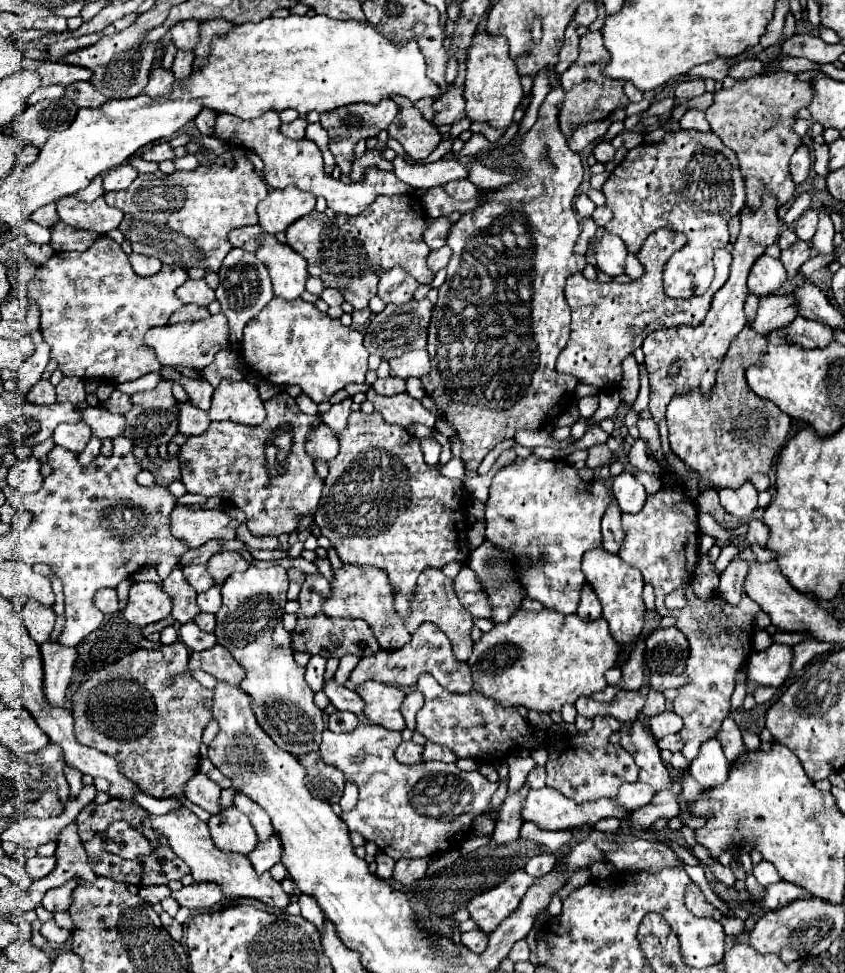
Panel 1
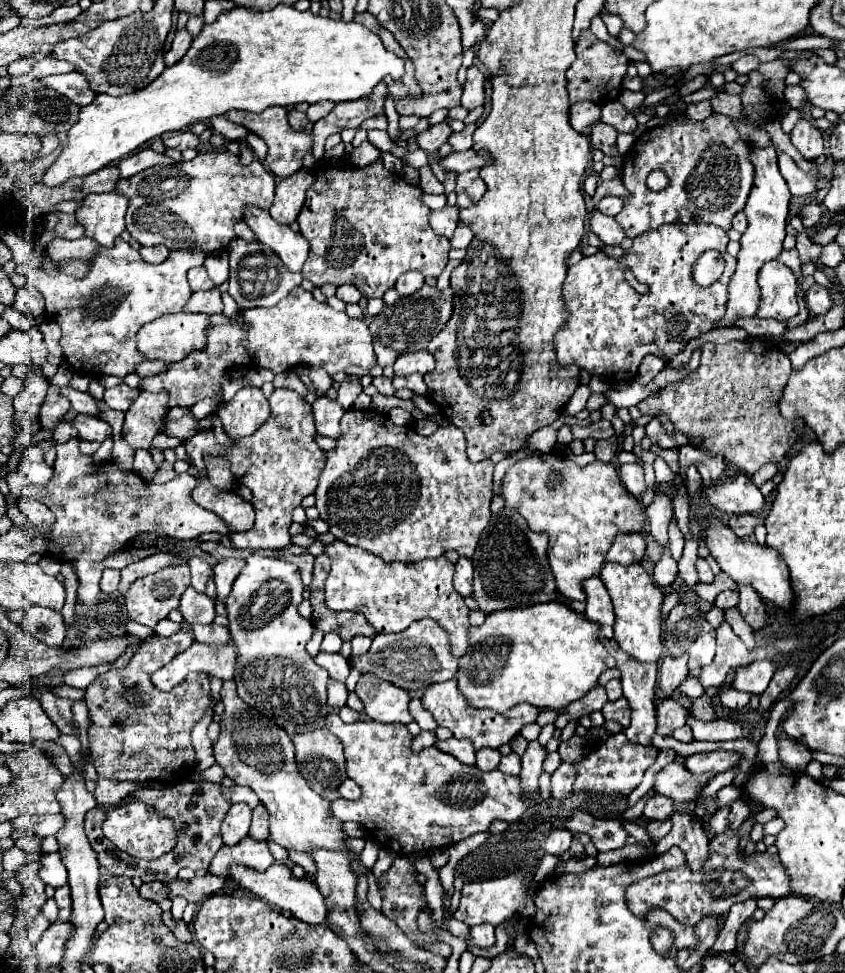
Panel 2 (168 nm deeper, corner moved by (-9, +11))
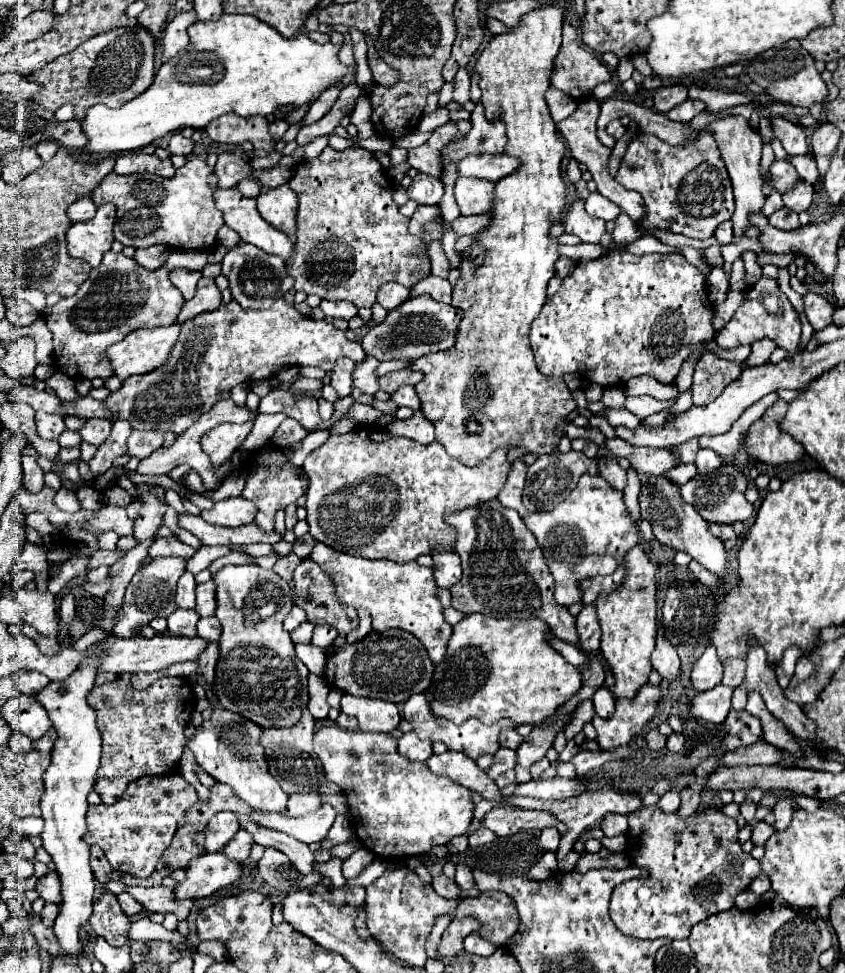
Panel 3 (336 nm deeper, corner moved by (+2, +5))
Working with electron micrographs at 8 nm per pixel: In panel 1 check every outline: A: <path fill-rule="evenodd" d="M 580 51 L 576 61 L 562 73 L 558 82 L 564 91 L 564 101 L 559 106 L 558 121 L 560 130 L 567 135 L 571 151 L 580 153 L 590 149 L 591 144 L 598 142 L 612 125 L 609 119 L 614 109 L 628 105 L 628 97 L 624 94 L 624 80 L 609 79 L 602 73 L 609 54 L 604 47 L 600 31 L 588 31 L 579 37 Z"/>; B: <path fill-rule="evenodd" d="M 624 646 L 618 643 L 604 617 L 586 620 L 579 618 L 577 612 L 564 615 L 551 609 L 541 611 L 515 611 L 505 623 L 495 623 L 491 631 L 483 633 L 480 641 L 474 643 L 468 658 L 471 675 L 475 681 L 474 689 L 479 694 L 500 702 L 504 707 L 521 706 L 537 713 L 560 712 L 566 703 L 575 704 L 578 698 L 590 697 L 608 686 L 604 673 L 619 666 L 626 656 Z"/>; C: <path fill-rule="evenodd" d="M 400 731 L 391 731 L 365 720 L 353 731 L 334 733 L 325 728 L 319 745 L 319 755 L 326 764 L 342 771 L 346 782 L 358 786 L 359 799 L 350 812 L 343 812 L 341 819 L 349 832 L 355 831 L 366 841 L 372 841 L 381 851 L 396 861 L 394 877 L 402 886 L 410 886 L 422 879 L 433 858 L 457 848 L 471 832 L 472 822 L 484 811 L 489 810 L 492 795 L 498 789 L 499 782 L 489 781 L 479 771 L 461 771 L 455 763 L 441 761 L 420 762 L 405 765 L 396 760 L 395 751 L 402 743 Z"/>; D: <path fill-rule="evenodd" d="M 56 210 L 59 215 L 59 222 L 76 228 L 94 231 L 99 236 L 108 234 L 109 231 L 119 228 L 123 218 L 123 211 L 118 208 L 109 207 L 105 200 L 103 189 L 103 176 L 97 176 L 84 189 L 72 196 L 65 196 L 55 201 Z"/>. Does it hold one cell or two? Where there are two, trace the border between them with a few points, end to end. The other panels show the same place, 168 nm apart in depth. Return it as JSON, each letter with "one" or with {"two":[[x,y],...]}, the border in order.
{"A":{"two":[[608,118],[580,124],[568,137]]},"B":"one","C":{"two":[[433,857],[403,857],[396,861]]},"D":{"two":[[74,195],[87,202],[99,196],[104,196]]}}

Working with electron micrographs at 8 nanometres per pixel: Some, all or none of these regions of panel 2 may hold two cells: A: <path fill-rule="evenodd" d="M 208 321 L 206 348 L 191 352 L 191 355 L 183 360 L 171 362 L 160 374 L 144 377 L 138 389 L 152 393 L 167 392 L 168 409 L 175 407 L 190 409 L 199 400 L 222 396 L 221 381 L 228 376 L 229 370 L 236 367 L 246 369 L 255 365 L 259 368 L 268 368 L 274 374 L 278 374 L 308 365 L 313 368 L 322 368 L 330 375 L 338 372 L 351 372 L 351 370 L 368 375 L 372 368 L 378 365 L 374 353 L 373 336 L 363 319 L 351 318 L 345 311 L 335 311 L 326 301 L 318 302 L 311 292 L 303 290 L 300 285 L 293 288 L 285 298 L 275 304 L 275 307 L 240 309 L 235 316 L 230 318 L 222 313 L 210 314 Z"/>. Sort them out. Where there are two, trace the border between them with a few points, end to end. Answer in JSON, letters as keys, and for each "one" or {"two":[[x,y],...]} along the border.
{"A":"one"}

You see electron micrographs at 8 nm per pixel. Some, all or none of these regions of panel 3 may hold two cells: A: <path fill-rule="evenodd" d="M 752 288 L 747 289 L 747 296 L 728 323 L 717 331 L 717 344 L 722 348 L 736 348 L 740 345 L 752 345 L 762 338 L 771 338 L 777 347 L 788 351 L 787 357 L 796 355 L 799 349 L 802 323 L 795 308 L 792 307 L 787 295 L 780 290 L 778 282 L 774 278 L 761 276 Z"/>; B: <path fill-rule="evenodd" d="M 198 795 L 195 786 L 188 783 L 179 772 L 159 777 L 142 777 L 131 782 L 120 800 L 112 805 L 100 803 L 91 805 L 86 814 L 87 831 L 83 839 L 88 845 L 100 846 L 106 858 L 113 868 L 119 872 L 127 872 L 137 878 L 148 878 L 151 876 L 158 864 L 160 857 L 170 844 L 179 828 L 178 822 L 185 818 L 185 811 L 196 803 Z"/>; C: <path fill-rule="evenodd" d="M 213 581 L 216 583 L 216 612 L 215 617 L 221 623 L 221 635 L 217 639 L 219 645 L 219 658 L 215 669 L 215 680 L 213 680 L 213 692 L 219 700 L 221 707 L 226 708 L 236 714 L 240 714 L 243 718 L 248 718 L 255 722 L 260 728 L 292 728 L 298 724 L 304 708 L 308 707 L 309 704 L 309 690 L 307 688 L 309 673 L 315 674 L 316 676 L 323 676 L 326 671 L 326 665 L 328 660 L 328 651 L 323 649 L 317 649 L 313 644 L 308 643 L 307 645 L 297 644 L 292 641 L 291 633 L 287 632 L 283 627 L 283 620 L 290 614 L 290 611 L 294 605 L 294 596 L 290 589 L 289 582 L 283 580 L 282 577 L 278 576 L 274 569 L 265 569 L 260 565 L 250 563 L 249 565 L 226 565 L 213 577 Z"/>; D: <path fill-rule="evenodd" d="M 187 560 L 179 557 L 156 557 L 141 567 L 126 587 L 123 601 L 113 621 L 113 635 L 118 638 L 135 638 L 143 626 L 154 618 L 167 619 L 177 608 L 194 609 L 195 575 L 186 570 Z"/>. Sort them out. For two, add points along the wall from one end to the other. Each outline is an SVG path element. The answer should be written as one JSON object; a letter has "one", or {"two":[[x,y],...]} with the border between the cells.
{"A":"one","B":"one","C":{"two":[[295,645],[294,654],[309,672]]},"D":{"two":[[186,570],[176,582],[175,603],[177,607]]}}

